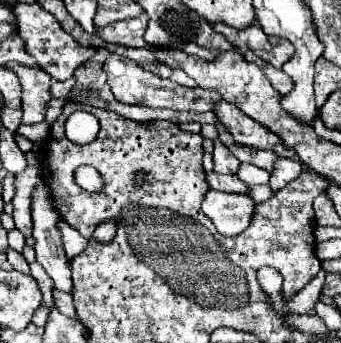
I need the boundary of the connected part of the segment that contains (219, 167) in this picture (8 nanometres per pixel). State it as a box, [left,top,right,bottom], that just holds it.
[212,140,240,174]

